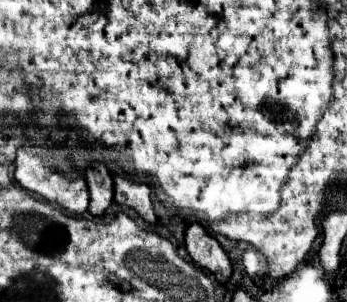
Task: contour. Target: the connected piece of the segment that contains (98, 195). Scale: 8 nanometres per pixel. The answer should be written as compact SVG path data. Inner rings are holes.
M87 170L85 176L91 190L89 212L93 216L103 216L113 202L113 176L109 172L101 174L97 170Z

